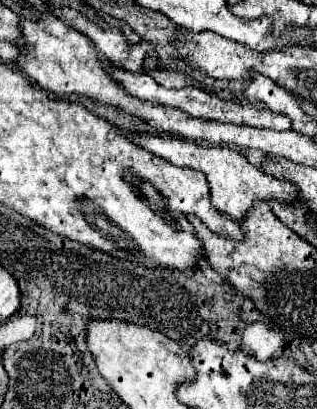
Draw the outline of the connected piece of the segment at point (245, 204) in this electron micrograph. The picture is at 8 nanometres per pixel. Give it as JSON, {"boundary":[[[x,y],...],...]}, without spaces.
{"boundary":[[[126,132],[126,136],[136,140],[148,152],[172,162],[174,166],[188,166],[194,170],[202,170],[210,184],[212,206],[232,216],[234,220],[240,220],[256,198],[260,200],[276,198],[280,202],[294,202],[296,198],[300,198],[298,188],[292,182],[278,180],[270,174],[264,174],[260,168],[252,166],[238,150],[232,150],[228,146],[198,146],[192,140],[178,140],[178,138],[168,138],[168,136],[150,134],[150,132]]]}

